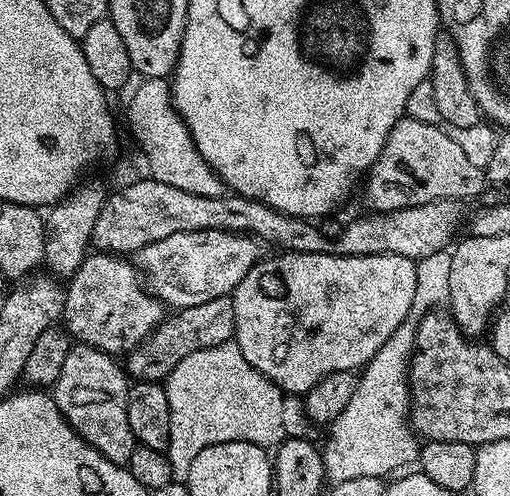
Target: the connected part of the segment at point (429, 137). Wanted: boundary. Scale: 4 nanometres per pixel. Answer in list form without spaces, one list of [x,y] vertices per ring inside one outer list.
[[[404,116],[393,131],[389,131],[389,139],[385,139],[381,155],[377,155],[365,174],[365,185],[366,181],[370,208],[391,213],[395,209],[417,207],[434,201],[475,197],[485,186],[485,173],[469,163],[465,151],[449,139],[446,128]]]

